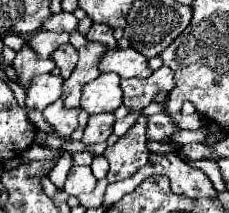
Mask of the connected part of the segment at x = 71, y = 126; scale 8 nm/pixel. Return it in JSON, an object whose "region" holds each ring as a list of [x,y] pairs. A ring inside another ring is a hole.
{"region":[[[58,98],[52,106],[44,110],[44,118],[62,138],[66,138],[78,128],[78,112],[80,108],[66,108],[64,98]]]}

